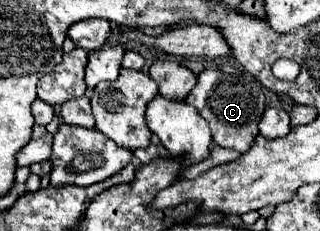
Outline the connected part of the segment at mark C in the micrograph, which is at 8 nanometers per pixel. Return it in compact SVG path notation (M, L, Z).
M205 69L199 73L197 85L189 91L187 103L197 107L197 111L207 119L209 129L213 133L213 141L221 147L231 147L245 153L255 137L259 135L259 121L265 111L265 95L261 83L253 75L227 75L223 71Z

